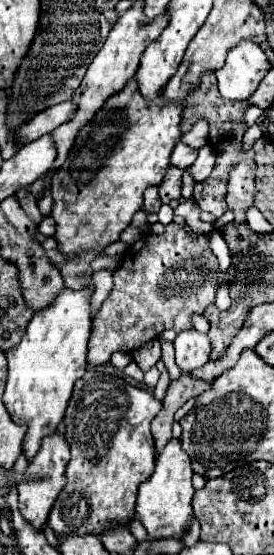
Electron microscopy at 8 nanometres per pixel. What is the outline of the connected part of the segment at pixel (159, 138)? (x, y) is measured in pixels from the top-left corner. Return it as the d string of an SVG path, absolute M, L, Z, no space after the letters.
M132 78L122 92L112 94L106 104L94 114L94 118L80 130L74 146L62 168L52 174L52 216L56 220L56 242L64 254L80 254L82 250L102 250L116 242L120 232L128 228L134 212L142 208L142 194L148 186L158 186L170 166L170 154L180 140L180 122L184 116L184 104L168 100L160 90L152 102L148 102L140 90L138 80Z

